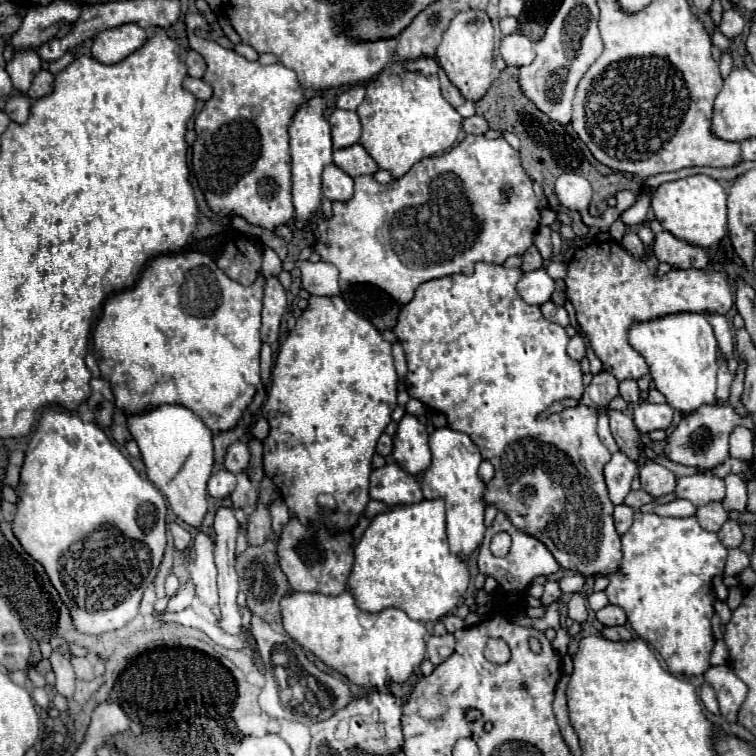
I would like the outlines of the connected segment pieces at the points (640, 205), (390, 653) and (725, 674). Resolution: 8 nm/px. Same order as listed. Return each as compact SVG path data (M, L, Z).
M644 187L642 193L638 195L636 203L630 209L626 209L624 213L620 213L620 221L624 225L640 225L640 223L644 223L646 213L648 213L650 203L652 203L652 193L654 193L652 187Z
M350 591L338 597L292 593L282 601L282 621L286 633L302 649L314 653L324 665L362 687L404 683L426 657L428 629L422 621L414 621L394 607L380 613L364 613L356 607Z
M712 665L704 671L704 679L714 687L718 705L720 705L720 715L728 721L734 723L740 705L746 699L748 687L742 679L734 675L734 671L728 665Z

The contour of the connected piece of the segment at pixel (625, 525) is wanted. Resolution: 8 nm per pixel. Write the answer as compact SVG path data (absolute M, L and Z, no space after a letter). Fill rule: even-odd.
M624 503L622 505L616 505L616 509L614 509L614 523L616 523L618 535L624 535L630 529L632 517L634 517L634 509L632 507L628 507Z

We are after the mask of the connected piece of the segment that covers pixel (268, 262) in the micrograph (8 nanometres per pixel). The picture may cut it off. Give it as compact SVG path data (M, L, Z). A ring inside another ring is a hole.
M266 249L264 255L262 255L262 267L260 267L260 273L264 279L270 279L274 275L278 275L282 271L282 261L280 257L272 251L272 249Z

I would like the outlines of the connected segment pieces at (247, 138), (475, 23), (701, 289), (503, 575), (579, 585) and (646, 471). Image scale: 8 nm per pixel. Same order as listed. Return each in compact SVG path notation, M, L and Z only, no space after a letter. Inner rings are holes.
M194 33L188 35L188 41L190 47L204 57L206 73L202 81L208 83L214 91L196 117L196 141L192 145L192 171L198 179L198 187L202 189L208 207L218 217L238 215L248 223L264 229L276 229L278 225L290 223L294 217L294 205L288 127L294 113L306 103L296 73L280 63L260 65L258 61L248 61L232 49L224 49L210 39L200 39Z
M468 9L458 13L450 27L446 29L442 43L438 45L436 59L438 65L446 71L448 79L460 89L462 97L468 101L478 101L486 95L492 85L492 53L494 53L494 29L486 11Z
M598 241L592 243L584 249L578 249L570 261L570 269L568 269L568 277L566 281L566 293L568 299L574 305L576 311L576 321L582 327L582 331L588 335L590 345L596 353L596 357L602 361L604 371L612 373L618 381L622 379L640 379L644 375L648 375L648 365L642 359L640 353L636 353L630 345L628 345L628 325L632 321L646 321L652 317L662 317L664 313L676 313L676 309L692 309L694 313L728 313L730 307L734 305L734 295L728 283L728 277L724 273L706 273L700 269L672 269L668 271L662 279L654 279L654 271L658 267L656 257L652 255L652 247L648 247L650 257L640 261L634 259L620 243L616 241Z
M500 511L496 515L496 519L492 521L492 525L486 529L486 537L484 537L482 545L480 545L478 569L486 569L486 573L492 575L498 581L500 587L530 587L530 583L532 583L534 577L538 577L538 575L552 575L552 573L556 573L560 569L560 565L558 565L558 561L554 559L554 555L548 551L548 547L542 541L538 541L536 537L532 537L532 535L516 529L510 523L508 515ZM498 531L506 531L512 537L512 547L510 547L510 551L508 551L506 557L494 557L490 553L490 549L488 549L492 535L496 535Z
M570 573L570 575L562 577L562 579L560 579L560 587L562 587L562 591L568 593L568 595L572 595L572 593L576 593L576 591L582 591L584 587L584 577L582 577L582 573Z
M648 461L640 469L640 483L642 483L642 491L650 493L652 497L660 497L660 495L666 495L666 493L674 491L676 477L666 467Z

